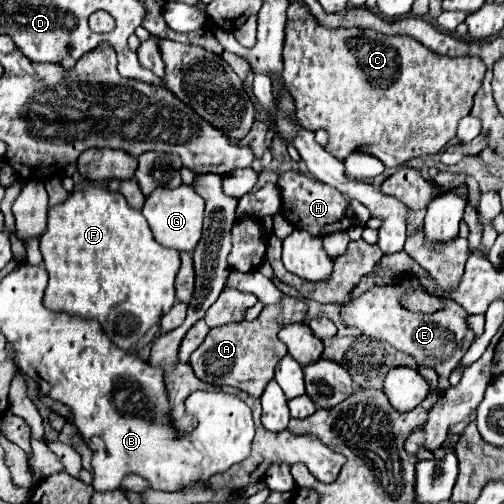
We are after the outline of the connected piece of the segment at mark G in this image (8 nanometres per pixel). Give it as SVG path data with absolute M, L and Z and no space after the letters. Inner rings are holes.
M192 186L178 188L158 188L154 190L142 208L144 218L150 224L150 230L158 244L164 248L174 248L178 252L192 252L202 236L202 218L204 218L204 200L194 192Z

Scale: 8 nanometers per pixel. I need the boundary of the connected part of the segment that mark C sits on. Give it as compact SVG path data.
M292 2L286 10L286 40L282 50L284 70L272 78L274 106L270 118L276 122L278 100L282 88L294 100L294 118L306 130L324 128L330 134L328 150L344 160L348 154L362 150L382 160L386 168L396 168L424 154L438 154L456 136L456 126L462 116L472 110L474 94L478 92L486 64L478 58L448 58L432 52L410 36L386 36L374 30L360 28L326 28L316 22L304 4Z

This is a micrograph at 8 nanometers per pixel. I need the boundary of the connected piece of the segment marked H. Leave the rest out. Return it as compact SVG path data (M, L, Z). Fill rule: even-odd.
M284 172L284 174L280 174L276 186L278 186L280 198L282 198L282 214L294 228L308 230L314 236L328 236L334 232L350 230L354 226L364 226L364 222L360 222L356 218L356 214L350 206L350 200L346 202L342 192L338 192L336 188L326 186L310 176L304 176L300 172Z

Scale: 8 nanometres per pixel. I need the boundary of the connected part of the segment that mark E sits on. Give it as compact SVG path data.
M404 276L398 286L386 286L386 288L374 286L356 300L352 300L350 304L346 304L346 308L340 308L340 314L348 326L358 328L362 334L374 340L388 342L396 350L414 356L418 364L436 370L438 390L444 392L448 388L450 372L458 366L458 360L462 360L466 348L470 348L470 344L474 342L474 332L468 326L468 312L464 312L464 308L454 304L452 300L444 300L446 308L434 314L416 314L402 308L400 306L402 294L412 292L412 286L416 284L418 282L414 280L414 276Z

